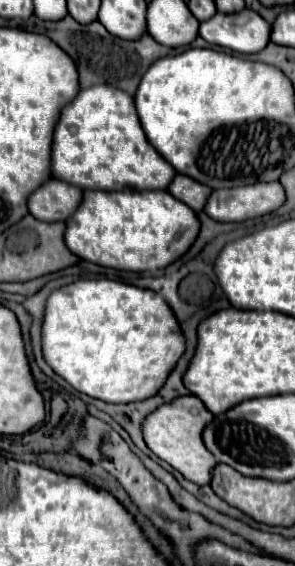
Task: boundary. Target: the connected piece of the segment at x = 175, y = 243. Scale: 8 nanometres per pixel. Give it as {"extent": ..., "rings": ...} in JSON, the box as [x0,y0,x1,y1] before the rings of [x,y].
{"extent":[66,190,200,272],"rings":[[[84,190],[84,200],[66,222],[66,246],[82,260],[128,272],[160,270],[178,260],[194,244],[200,220],[194,210],[166,190],[102,192]]]}

